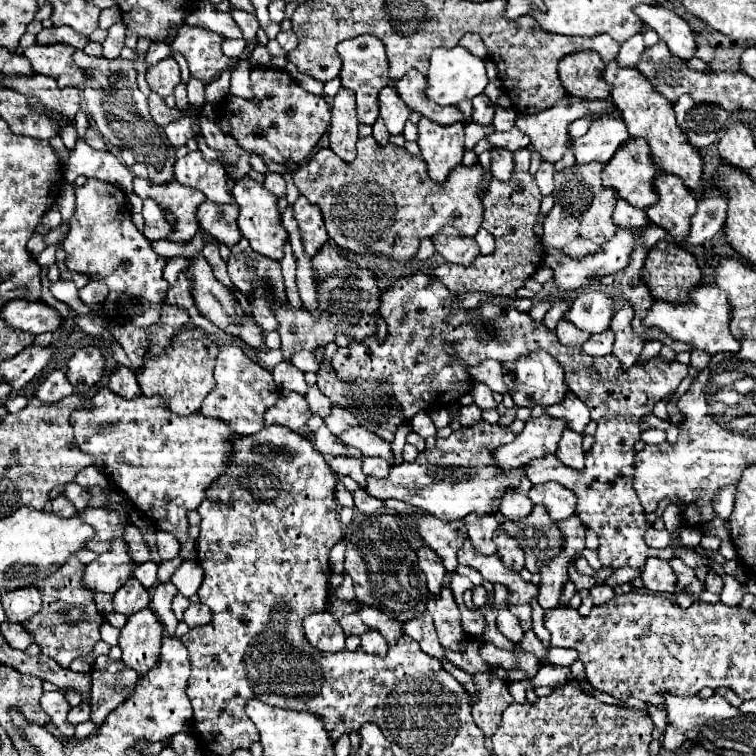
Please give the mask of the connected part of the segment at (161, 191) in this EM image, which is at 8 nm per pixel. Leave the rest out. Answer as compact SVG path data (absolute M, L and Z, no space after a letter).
M133 179L133 191L145 201L153 199L159 203L161 209L169 211L177 217L175 235L169 237L169 241L187 241L193 239L193 235L199 229L195 211L205 201L205 195L193 187L185 187L173 179L173 183L165 183L165 187L153 187L149 179Z

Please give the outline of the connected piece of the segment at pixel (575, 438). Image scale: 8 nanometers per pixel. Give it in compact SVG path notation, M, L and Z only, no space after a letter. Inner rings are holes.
M565 429L565 433L561 435L559 447L555 451L555 455L569 467L573 469L583 469L583 449L581 449L581 441L583 435Z

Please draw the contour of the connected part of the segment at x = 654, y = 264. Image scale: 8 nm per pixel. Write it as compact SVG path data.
M659 241L649 249L649 255L641 271L641 281L649 287L653 299L669 301L669 303L685 303L689 299L689 291L699 283L699 279L701 279L701 271L697 259L681 245L667 243L667 241Z

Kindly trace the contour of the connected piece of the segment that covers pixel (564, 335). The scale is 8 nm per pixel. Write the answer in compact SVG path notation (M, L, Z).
M561 319L561 321L557 323L555 333L557 333L557 337L561 339L561 343L565 343L565 345L569 345L569 347L577 347L577 349L579 349L579 347L583 345L583 341L587 341L587 337L589 337L589 333L579 331L573 323L569 323L569 321L565 321L565 319Z

